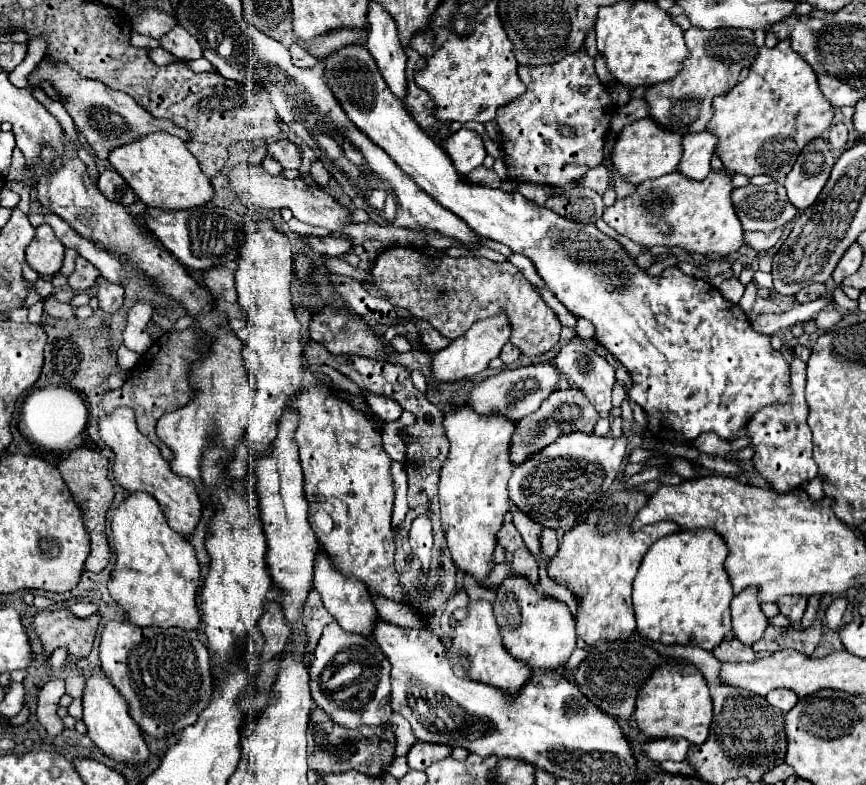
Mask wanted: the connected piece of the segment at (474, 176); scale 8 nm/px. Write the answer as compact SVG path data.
M479 166L479 168L475 168L473 172L469 172L469 174L465 176L465 180L467 180L469 184L481 184L481 186L489 186L489 188L499 188L499 186L501 186L501 180L499 180L499 176L495 174L495 170L489 170L489 168L485 168L485 166Z

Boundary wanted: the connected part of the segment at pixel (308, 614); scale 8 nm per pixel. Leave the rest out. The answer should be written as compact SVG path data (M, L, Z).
M313 590L311 596L309 596L309 600L307 600L307 608L305 608L305 628L307 628L307 636L309 636L309 644L307 644L307 664L311 664L313 650L317 646L319 636L321 636L321 630L329 622L331 622L331 616L327 616L327 610L323 608L323 602L319 600L319 592Z

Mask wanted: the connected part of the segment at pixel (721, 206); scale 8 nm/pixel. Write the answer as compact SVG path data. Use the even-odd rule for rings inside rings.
M671 172L659 180L639 184L635 196L617 200L613 206L605 208L603 220L613 230L645 248L679 246L697 254L729 256L743 246L743 228L731 208L731 190L729 172L709 172L703 182L687 180L679 176L679 172Z

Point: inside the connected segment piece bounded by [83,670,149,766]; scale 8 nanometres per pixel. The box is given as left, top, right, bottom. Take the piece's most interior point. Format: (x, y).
(112, 730)

